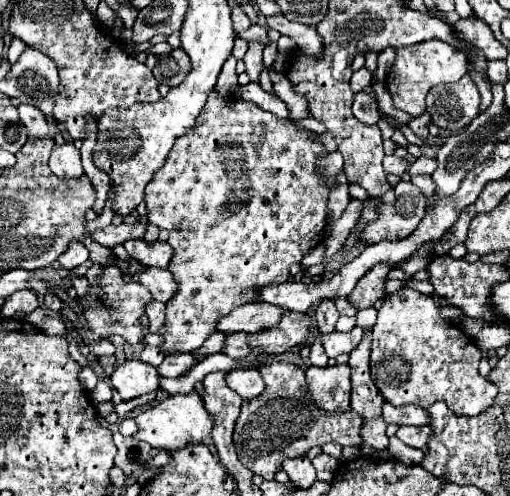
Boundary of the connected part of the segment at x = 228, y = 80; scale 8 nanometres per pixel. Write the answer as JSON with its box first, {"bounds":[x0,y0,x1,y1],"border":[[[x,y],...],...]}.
{"bounds":[215,56,237,96],"border":[[[229,56],[223,64],[223,70],[219,74],[219,80],[215,84],[215,92],[219,96],[231,96],[237,90],[237,74],[235,74],[235,58]]]}

